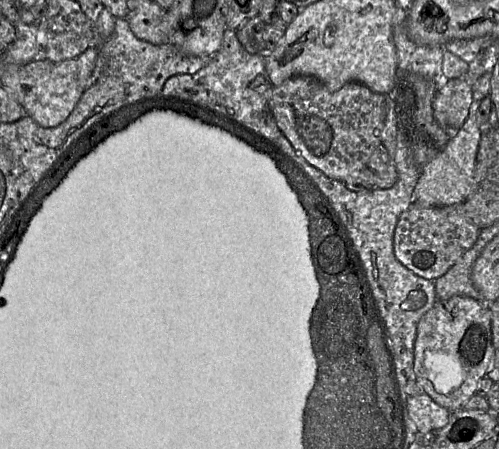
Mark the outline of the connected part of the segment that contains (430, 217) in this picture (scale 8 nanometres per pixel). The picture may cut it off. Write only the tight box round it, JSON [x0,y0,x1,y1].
[393,202,481,281]

